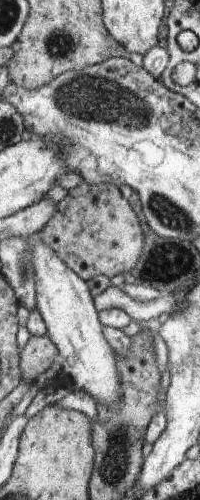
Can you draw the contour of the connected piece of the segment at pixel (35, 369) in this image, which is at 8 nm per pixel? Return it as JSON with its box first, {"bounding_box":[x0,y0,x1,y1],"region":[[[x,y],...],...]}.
{"bounding_box":[20,335,60,385],"region":[[[48,335],[30,336],[20,354],[22,378],[33,385],[41,373],[45,373],[60,356],[58,347]]]}

